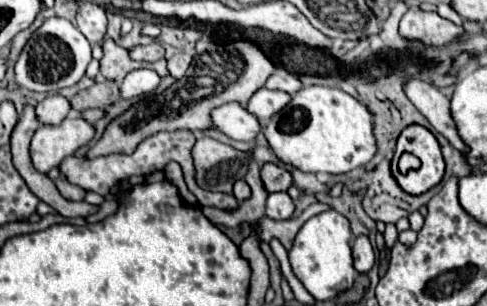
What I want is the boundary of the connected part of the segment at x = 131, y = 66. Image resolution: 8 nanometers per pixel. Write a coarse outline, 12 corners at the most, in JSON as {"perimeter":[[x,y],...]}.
{"perimeter":[[111,38],[103,42],[103,78],[123,82],[137,68],[169,74],[167,60],[135,62]]}

